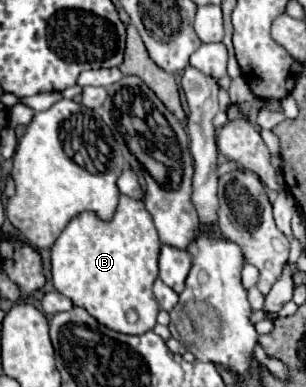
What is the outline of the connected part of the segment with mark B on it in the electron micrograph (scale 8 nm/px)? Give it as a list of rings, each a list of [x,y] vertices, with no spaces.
[[[120,196],[118,210],[110,222],[100,220],[92,212],[82,212],[76,216],[66,230],[60,234],[52,246],[52,282],[54,288],[68,296],[74,306],[84,308],[92,314],[102,326],[122,332],[122,334],[144,334],[156,326],[158,302],[152,294],[152,284],[158,278],[158,256],[160,256],[160,238],[154,230],[150,212],[144,208],[144,202]]]

